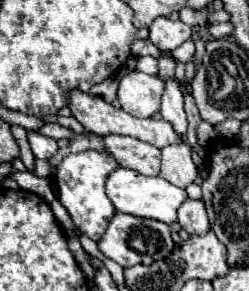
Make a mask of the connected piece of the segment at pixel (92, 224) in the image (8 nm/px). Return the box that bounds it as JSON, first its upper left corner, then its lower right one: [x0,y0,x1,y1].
[54,151,118,241]

